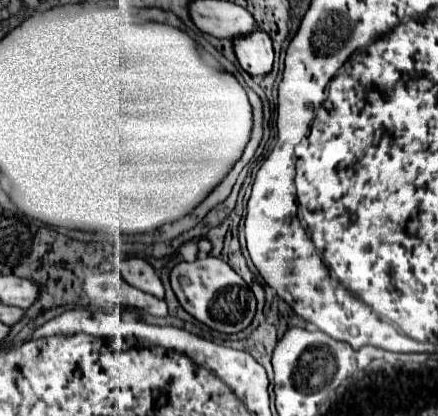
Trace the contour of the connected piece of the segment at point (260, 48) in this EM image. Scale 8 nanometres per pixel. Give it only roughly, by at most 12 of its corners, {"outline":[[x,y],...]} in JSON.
{"outline":[[263,30],[235,40],[241,68],[265,76],[273,68]]}

